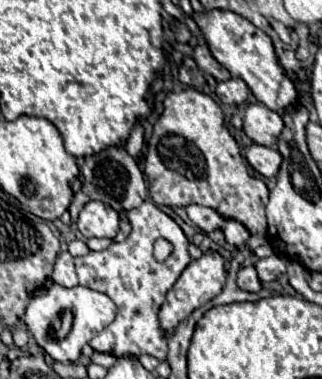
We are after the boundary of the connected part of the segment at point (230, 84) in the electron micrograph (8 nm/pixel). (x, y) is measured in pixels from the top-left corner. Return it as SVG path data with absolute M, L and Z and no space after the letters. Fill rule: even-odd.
M229 78L225 82L219 82L215 88L215 94L221 98L223 104L231 104L231 106L241 106L247 102L249 96L249 88L243 80L239 78Z

